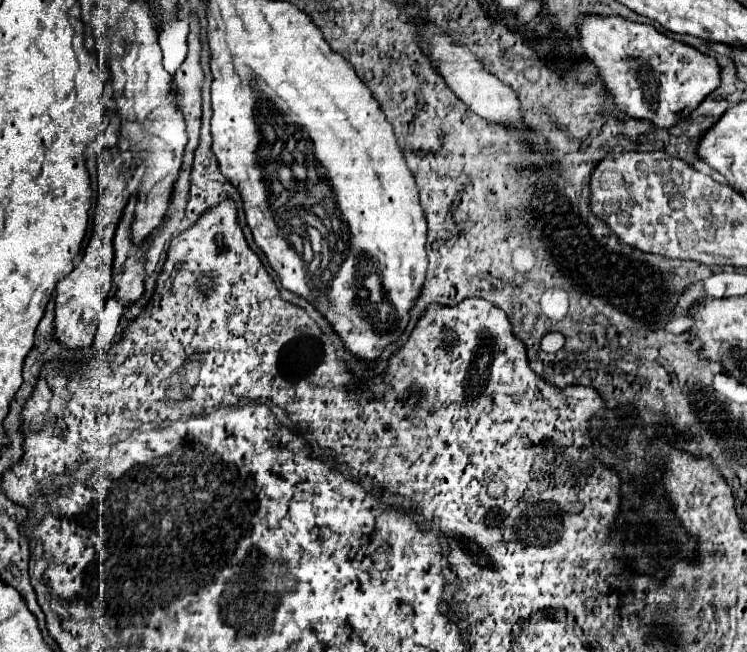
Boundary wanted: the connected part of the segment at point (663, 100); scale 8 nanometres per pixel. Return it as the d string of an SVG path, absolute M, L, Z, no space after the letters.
M580 15L576 29L584 55L598 67L604 91L622 113L634 119L648 119L656 127L670 127L678 123L684 111L688 115L720 85L716 59L656 31L654 25L634 23L620 15Z

